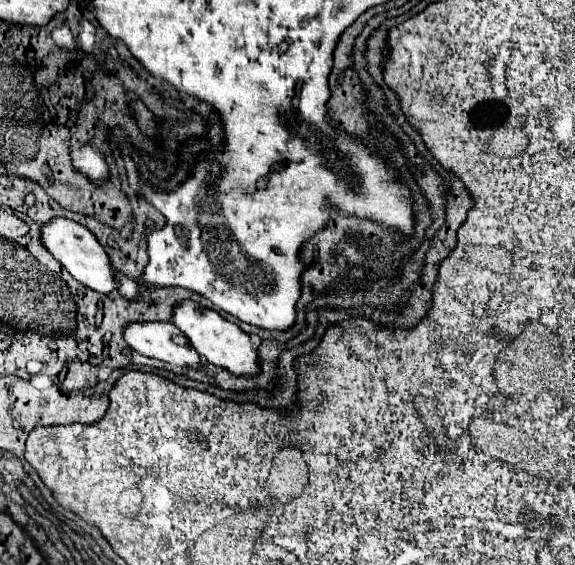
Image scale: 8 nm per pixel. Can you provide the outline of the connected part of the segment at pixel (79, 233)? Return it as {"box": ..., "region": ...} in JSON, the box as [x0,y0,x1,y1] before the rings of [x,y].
{"box":[40,217,116,293],"region":[[[52,217],[42,227],[40,239],[42,239],[42,245],[54,255],[54,259],[58,259],[64,265],[64,269],[70,275],[74,275],[74,279],[80,281],[82,285],[86,285],[88,289],[94,289],[98,293],[110,293],[116,289],[108,255],[102,249],[102,245],[98,243],[98,239],[94,237],[94,233],[90,229],[86,229],[84,225],[80,225],[72,219],[66,219],[66,217]]]}

